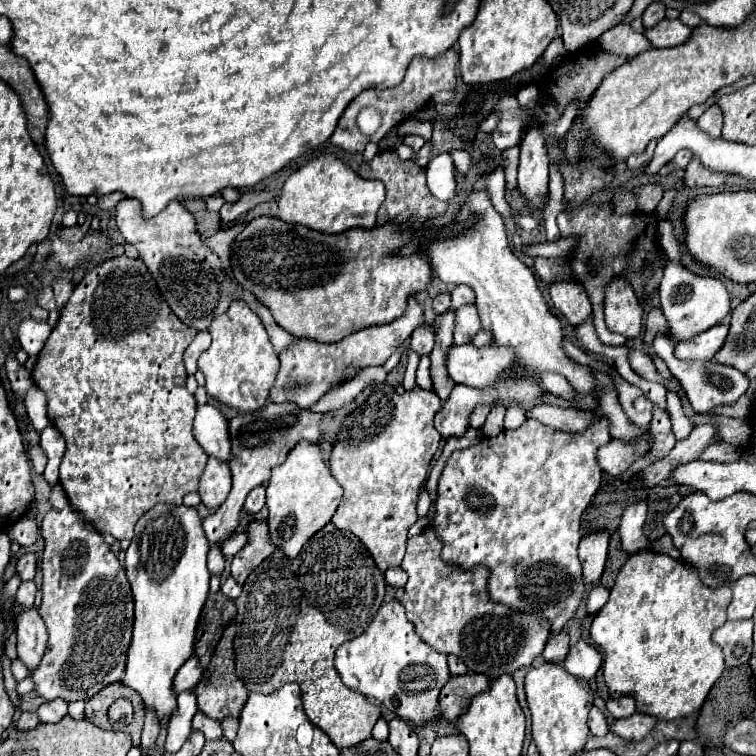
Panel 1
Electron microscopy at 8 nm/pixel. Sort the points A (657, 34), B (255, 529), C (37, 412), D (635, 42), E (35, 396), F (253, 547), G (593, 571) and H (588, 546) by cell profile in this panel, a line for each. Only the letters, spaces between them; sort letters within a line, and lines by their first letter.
A
B F
C E
D
G H

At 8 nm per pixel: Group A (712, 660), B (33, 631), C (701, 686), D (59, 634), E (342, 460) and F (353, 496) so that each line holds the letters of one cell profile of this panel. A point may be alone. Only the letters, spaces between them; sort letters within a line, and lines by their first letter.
A C
B
D
E F

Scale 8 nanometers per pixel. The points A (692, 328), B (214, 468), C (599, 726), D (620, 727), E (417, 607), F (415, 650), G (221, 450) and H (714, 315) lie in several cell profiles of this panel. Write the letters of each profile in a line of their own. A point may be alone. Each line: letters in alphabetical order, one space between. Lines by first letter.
A H
B
C
D
E
F
G

